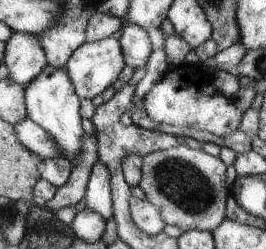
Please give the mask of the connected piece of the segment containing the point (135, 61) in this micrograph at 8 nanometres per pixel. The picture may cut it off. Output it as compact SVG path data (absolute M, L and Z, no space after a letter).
M122 21L122 36L119 42L124 51L125 63L132 68L142 68L149 62L153 52L153 41L143 26Z

